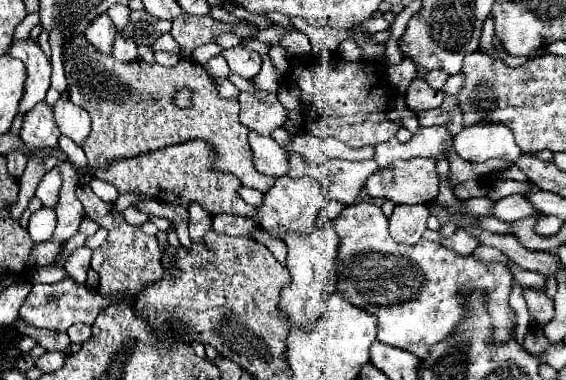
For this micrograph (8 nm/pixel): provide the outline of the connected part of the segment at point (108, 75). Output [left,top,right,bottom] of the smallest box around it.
[63,36,275,192]

